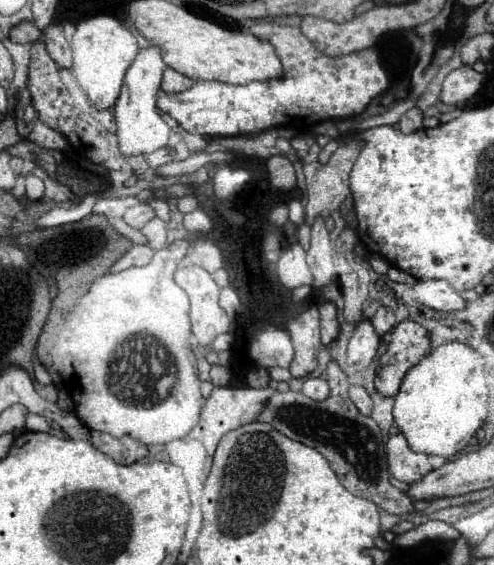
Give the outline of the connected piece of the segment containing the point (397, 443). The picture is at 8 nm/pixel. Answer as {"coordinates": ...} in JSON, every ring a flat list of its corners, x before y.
{"coordinates":[[401,433,393,435,387,443,387,463,389,463,389,473,403,483,415,483,429,471,433,471,429,457,425,453,411,451,405,435]]}

